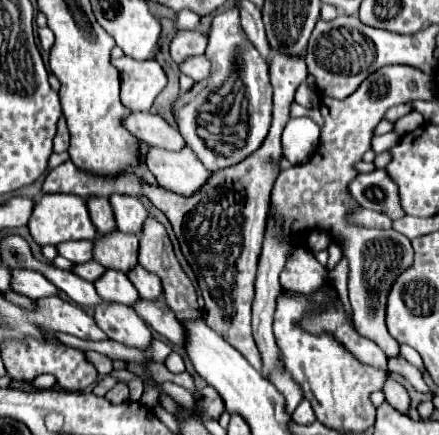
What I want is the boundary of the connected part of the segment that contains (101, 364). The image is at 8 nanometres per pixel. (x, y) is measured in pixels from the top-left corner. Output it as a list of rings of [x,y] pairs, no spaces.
[[[89,350],[87,352],[87,360],[97,368],[97,372],[99,374],[109,374],[111,370],[113,370],[113,364],[111,364],[111,358],[107,358],[107,356],[103,356],[103,354],[99,354],[99,352],[93,352],[93,350]]]

